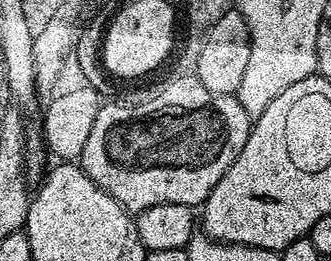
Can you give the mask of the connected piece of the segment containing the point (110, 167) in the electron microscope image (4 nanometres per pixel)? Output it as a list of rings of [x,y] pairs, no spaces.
[[[194,75],[171,77],[148,89],[135,89],[112,101],[104,100],[97,111],[97,123],[93,123],[93,131],[85,142],[81,164],[85,175],[132,215],[157,207],[157,203],[199,207],[245,147],[252,124],[253,119],[241,107],[238,96],[209,91]]]

